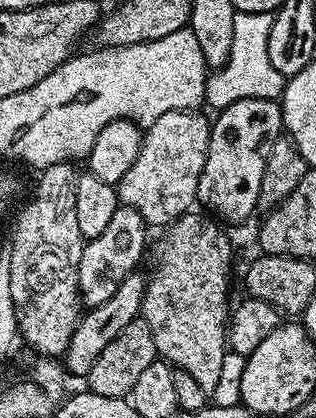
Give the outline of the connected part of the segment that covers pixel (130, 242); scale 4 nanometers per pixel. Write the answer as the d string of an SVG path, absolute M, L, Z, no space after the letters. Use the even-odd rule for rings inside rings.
M119 206L104 231L83 243L78 267L78 295L87 309L100 306L100 302L108 302L108 298L116 294L120 282L137 269L134 267L141 262L142 251L146 248L146 232L148 225L136 210Z

